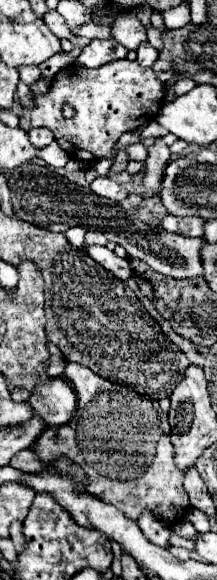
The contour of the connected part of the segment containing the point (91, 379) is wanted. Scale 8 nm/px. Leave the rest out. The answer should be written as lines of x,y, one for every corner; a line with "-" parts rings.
66,362
64,378
70,380
76,392
76,398
78,398
78,406
68,424
44,428
44,432
32,446
36,458
44,466
54,464
54,460
58,458
68,458
72,464
80,466
86,472
86,478
88,478
86,490
92,496
104,500
106,504
120,508
132,520
138,520
140,512
144,510
154,512
164,522
168,520
168,524
176,524
178,520
182,520
190,504
188,494
182,486
186,472
176,472
176,466
172,460
172,442
168,436
168,416
160,410
158,402
126,386
114,384
94,374
88,366
82,366
76,362

